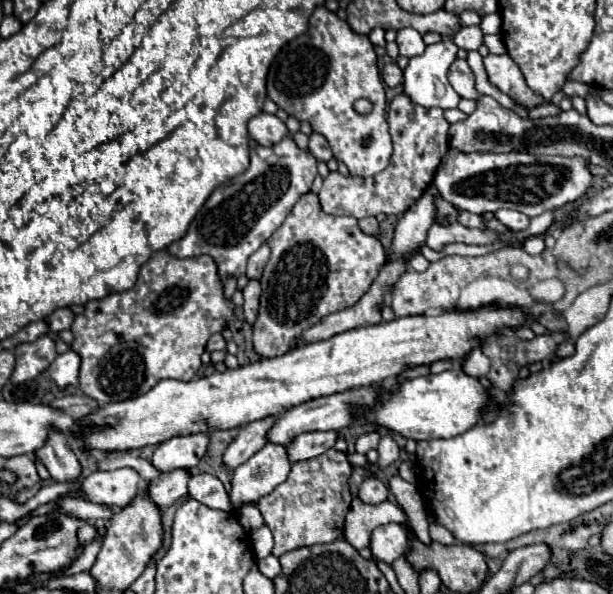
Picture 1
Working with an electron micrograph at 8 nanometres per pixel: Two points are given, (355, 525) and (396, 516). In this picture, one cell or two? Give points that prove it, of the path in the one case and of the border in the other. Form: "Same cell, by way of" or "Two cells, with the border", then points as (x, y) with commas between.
Same cell, by way of (356, 522)

